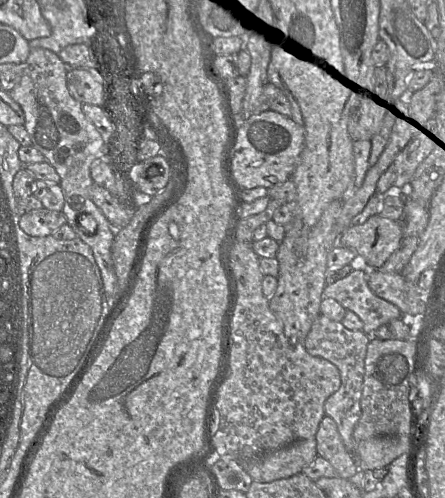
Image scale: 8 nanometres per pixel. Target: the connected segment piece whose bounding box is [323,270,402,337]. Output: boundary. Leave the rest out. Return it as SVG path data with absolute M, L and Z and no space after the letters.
M352 270L346 277L333 284L326 285L323 290L323 298L332 298L346 310L354 312L364 324L363 331L371 337L378 327L402 316L397 306L378 297L370 289L367 281L367 271L364 270Z

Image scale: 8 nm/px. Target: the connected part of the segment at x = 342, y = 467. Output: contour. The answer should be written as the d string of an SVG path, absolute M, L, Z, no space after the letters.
M325 415L322 418L315 437L318 456L328 460L339 477L349 479L357 473L356 458L347 451L331 417Z

